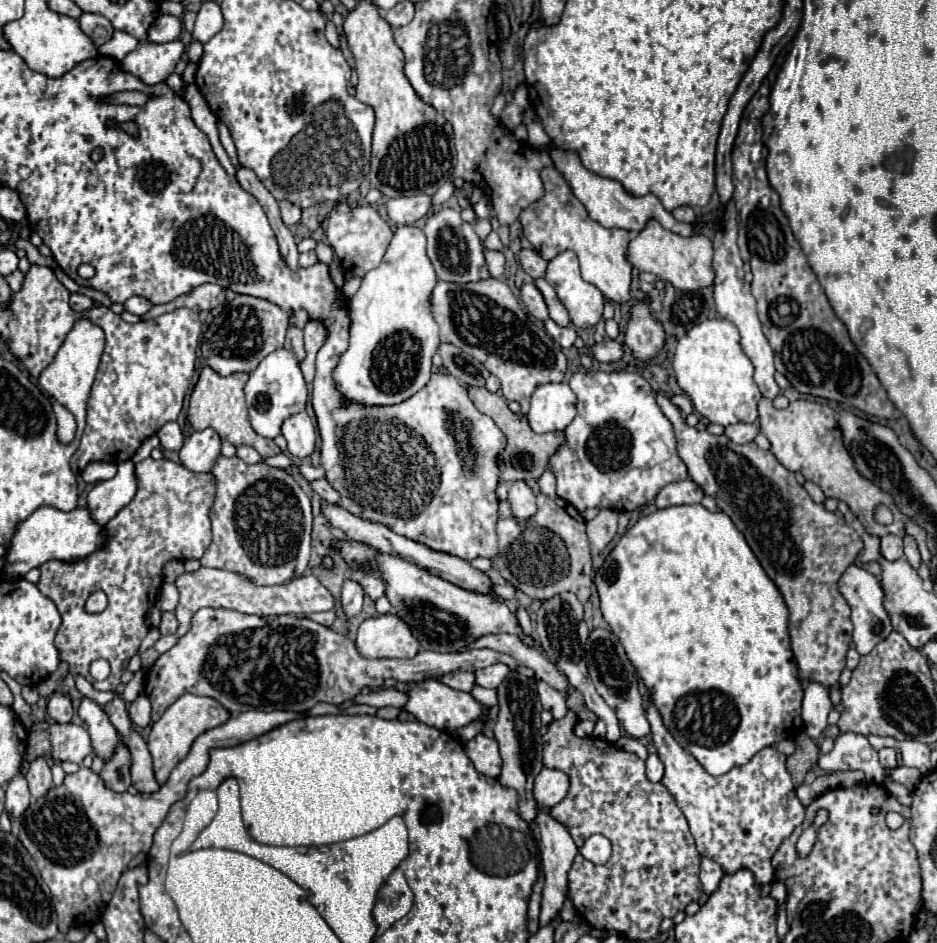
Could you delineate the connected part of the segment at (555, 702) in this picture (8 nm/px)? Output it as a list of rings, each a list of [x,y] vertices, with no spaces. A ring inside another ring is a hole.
[[[539,681],[539,697],[541,697],[541,703],[543,703],[543,709],[547,709],[553,719],[561,719],[565,717],[567,713],[567,705],[565,705],[565,695],[559,693],[557,689],[553,689],[551,685],[547,685],[545,681]]]

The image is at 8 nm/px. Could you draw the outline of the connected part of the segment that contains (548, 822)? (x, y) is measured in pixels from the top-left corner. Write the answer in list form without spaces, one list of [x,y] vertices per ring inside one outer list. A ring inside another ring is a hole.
[[[539,809],[539,817],[537,817],[537,827],[539,827],[539,847],[541,847],[541,857],[543,857],[543,873],[545,873],[545,887],[543,887],[543,901],[541,901],[541,915],[539,915],[539,927],[549,925],[549,921],[553,921],[559,915],[559,909],[565,901],[565,893],[567,893],[567,873],[571,869],[571,863],[575,859],[575,855],[579,853],[579,849],[575,847],[573,839],[569,837],[567,829],[555,821],[545,809]]]

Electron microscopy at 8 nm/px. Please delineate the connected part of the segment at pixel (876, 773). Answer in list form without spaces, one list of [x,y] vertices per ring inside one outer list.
[[[841,733],[835,739],[833,749],[819,757],[819,767],[827,773],[859,769],[869,783],[883,781],[883,767],[879,765],[877,751],[869,745],[867,737],[857,733]]]

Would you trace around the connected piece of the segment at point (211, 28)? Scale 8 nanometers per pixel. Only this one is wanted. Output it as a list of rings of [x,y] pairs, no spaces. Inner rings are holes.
[[[205,1],[197,13],[193,39],[207,43],[215,33],[219,33],[223,27],[223,13],[221,7],[215,1]]]

